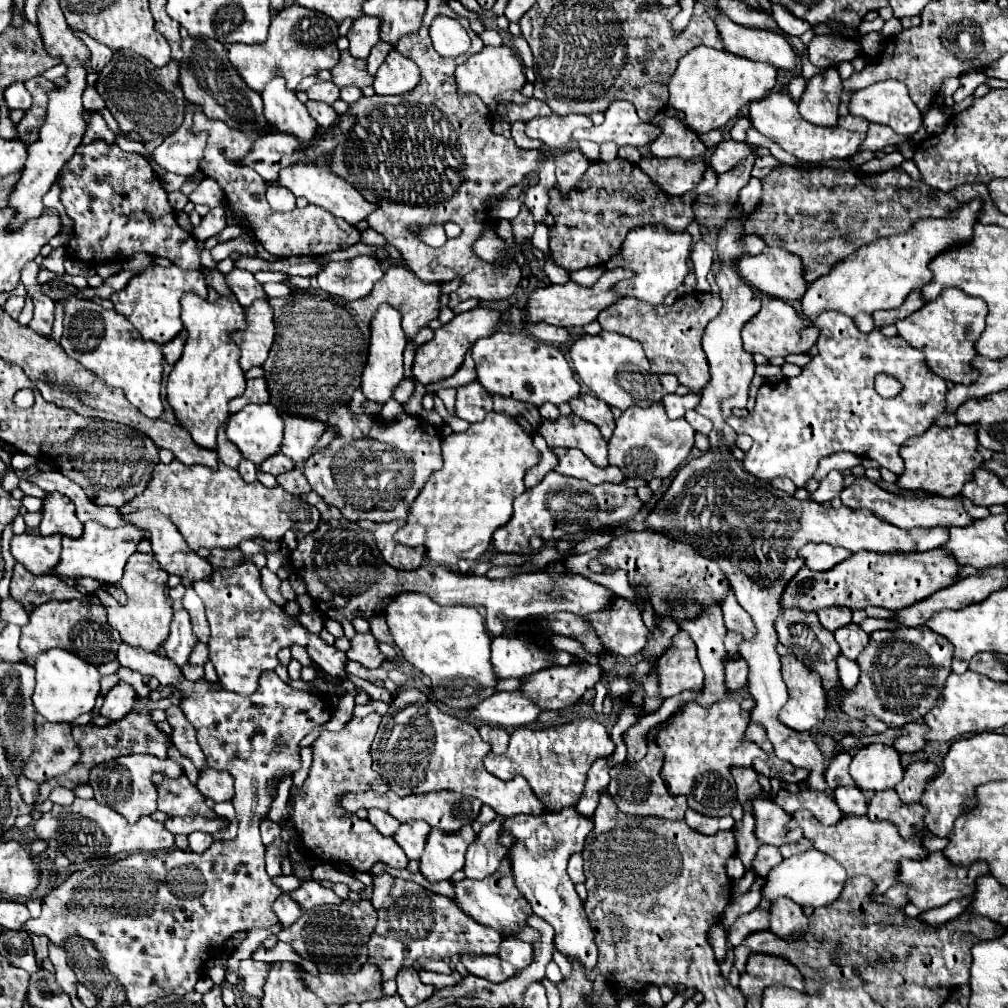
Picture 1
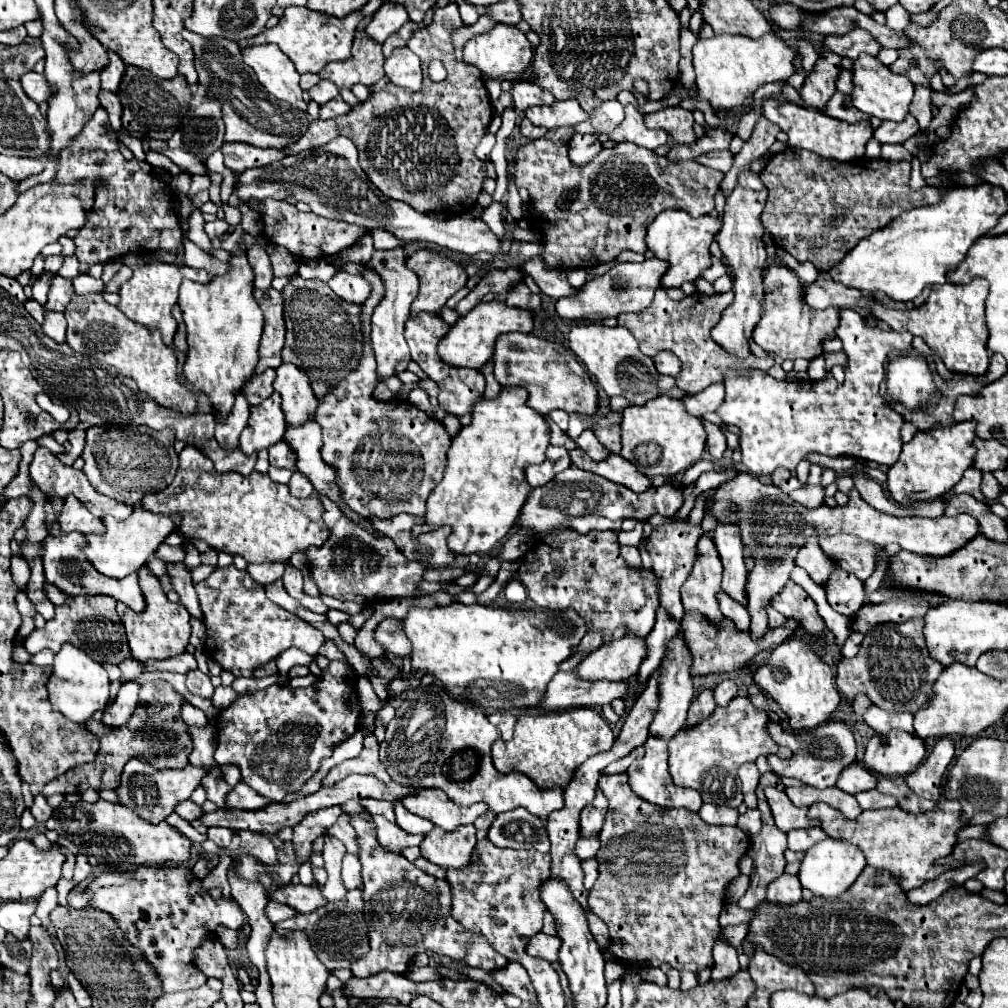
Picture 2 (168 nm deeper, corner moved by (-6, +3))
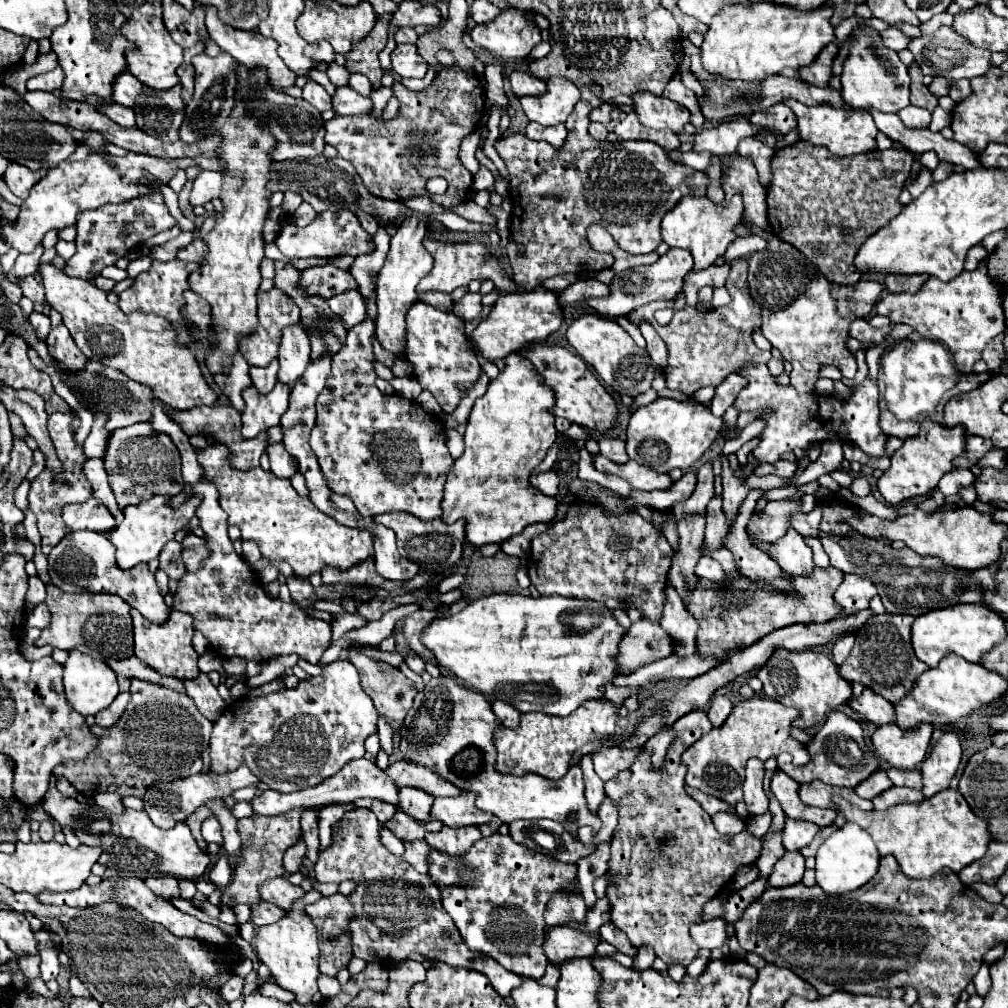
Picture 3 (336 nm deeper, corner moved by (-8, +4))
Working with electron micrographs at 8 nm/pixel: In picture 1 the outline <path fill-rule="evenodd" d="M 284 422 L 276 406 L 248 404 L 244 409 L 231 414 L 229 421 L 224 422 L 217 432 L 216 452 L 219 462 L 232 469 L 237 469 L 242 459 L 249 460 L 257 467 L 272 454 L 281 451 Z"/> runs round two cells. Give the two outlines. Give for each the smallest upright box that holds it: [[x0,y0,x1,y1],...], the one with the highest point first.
[[226,403,284,467],[216,421,243,469]]

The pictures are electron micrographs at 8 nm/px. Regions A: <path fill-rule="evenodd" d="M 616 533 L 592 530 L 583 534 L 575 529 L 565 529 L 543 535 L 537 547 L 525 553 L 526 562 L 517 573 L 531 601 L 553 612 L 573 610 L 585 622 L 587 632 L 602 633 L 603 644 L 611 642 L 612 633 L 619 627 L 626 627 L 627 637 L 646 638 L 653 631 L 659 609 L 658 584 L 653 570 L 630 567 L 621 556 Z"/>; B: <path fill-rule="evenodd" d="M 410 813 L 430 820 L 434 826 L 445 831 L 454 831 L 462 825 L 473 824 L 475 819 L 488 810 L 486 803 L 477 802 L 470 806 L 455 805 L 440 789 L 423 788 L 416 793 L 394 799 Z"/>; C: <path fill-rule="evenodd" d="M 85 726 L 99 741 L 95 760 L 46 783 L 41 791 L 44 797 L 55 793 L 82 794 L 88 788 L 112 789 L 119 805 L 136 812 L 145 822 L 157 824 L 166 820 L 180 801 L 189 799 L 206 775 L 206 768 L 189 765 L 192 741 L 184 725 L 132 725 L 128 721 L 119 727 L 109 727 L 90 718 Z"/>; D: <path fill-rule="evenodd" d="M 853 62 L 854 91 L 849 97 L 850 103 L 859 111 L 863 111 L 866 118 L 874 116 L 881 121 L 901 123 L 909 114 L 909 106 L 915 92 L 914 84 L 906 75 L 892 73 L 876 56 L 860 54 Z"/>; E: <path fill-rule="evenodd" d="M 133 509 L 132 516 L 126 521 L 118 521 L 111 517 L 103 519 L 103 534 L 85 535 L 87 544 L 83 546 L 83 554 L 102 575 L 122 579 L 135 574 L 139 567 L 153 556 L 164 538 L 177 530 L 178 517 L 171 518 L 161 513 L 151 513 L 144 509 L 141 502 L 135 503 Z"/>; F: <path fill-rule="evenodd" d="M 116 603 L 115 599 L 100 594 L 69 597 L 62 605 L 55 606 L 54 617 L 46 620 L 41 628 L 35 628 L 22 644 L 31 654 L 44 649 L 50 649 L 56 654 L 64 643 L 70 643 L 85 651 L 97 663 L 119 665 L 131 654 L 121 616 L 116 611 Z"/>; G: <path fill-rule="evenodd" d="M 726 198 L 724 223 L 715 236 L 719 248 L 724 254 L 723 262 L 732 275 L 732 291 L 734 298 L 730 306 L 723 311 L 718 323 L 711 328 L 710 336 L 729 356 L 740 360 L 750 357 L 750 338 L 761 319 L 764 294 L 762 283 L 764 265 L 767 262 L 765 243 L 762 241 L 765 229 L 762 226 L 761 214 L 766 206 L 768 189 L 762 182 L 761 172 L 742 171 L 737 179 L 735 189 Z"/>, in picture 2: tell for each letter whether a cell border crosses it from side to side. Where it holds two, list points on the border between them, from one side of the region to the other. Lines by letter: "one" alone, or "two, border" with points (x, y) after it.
A: one
B: one
C: two, border (188, 764), (181, 768), (155, 767), (141, 758), (131, 757), (113, 789)
D: one
E: one
F: one
G: one

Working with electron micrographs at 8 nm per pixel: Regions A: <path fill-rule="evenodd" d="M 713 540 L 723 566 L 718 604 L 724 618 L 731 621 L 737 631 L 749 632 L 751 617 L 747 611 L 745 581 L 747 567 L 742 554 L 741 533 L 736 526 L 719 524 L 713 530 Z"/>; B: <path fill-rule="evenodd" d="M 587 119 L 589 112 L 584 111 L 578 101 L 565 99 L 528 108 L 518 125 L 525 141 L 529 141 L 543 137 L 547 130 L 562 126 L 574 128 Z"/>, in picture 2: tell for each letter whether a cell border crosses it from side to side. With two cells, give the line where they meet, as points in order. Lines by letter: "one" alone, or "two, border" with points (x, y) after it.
A: two, border (721, 590), (734, 599), (746, 608)
B: two, border (524, 116), (535, 124), (546, 130)

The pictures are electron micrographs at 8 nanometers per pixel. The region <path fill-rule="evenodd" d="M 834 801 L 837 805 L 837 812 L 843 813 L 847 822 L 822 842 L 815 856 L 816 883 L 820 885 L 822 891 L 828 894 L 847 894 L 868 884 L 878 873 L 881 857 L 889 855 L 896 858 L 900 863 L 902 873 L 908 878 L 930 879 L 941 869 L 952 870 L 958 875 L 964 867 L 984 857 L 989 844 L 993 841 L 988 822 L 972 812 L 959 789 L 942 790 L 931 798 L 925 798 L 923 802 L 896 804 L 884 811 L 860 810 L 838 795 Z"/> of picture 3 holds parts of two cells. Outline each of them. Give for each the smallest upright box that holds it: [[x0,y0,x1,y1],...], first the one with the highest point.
[[834,789,993,879],[815,821,881,895]]

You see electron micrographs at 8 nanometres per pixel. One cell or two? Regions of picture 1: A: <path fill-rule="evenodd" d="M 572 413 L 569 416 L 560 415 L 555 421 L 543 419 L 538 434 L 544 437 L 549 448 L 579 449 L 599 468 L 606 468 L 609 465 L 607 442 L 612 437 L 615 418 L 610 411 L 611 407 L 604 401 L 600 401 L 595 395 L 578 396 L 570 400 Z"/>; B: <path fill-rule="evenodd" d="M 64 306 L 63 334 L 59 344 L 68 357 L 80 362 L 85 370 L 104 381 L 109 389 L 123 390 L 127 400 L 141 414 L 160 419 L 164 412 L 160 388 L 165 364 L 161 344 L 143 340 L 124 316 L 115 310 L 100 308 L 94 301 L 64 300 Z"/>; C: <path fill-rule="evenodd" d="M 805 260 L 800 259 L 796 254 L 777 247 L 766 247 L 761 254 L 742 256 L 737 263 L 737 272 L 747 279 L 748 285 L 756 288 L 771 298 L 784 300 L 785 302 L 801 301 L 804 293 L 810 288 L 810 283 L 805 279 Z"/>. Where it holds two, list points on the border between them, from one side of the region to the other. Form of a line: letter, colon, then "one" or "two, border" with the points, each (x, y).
A: two, border (571, 414), (573, 413), (589, 421), (606, 442)
B: one
C: one

